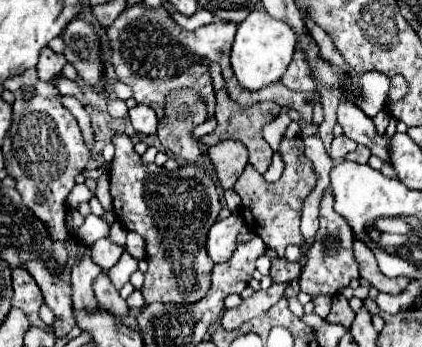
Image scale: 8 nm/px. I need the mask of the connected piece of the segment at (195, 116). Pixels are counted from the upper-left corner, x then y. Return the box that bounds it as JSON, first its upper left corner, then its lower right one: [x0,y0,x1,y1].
[159,89,207,161]

